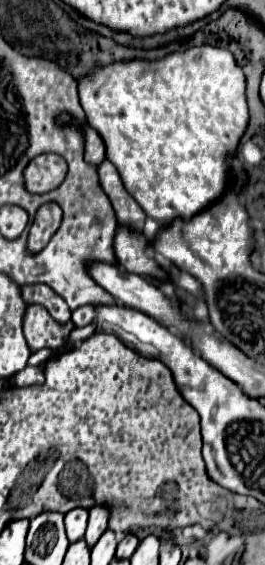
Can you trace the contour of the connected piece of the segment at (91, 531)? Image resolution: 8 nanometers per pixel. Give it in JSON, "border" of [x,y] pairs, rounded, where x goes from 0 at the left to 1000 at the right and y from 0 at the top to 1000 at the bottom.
{"border":[[[362,894],[340,901],[340,919],[332,919],[332,936],[325,936],[325,961],[347,968],[377,947],[408,936],[408,919],[415,908],[392,901],[392,894]]]}

